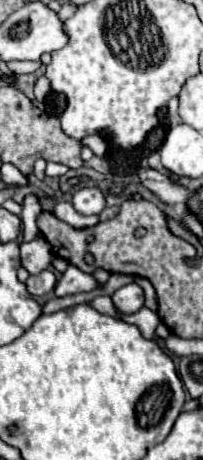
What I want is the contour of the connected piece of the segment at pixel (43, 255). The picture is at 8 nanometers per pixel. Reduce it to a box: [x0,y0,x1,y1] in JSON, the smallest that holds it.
[20,236,54,274]

